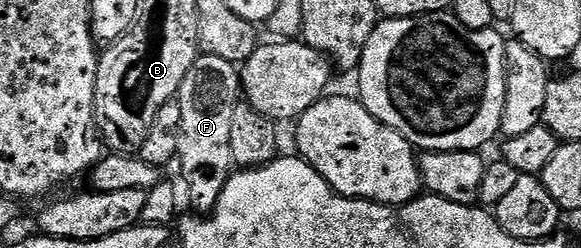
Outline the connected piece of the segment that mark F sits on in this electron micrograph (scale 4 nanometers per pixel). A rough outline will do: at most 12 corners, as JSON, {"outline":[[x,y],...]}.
{"outline":[[203,53],[177,94],[177,166],[196,214],[215,208],[233,162],[241,73]]}

